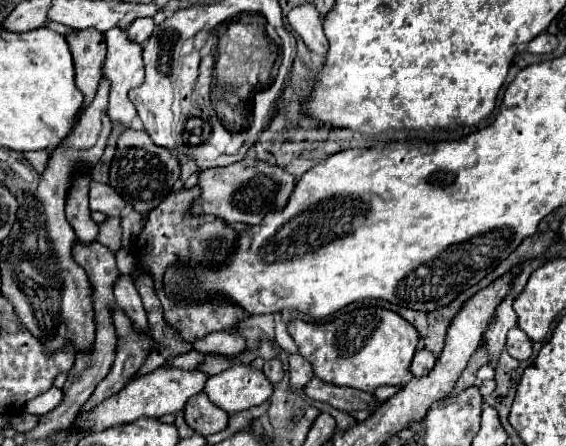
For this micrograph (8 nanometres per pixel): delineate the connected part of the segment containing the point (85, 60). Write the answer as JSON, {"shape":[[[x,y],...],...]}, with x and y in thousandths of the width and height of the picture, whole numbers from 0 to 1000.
{"shape":[[[170,63],[120,72],[117,90],[131,126],[134,193],[141,197],[141,206],[148,206],[148,238],[145,238],[148,247],[163,229],[173,184],[180,175],[180,135],[187,130],[187,94],[180,72],[173,72]]]}

